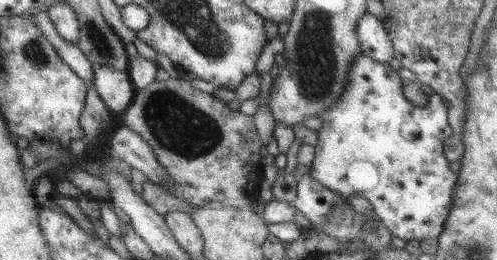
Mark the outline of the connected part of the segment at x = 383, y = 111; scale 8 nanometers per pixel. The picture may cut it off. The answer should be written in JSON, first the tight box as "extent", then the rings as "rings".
{"extent":[309,53,458,243],"rings":[[[364,53],[360,54],[351,67],[348,85],[340,101],[336,102],[325,115],[319,117],[323,120],[323,126],[317,132],[318,141],[317,145],[314,146],[314,159],[310,166],[309,174],[325,188],[329,188],[329,190],[333,190],[333,192],[347,198],[353,194],[364,196],[373,205],[376,218],[391,233],[392,238],[401,238],[401,240],[405,240],[408,243],[409,240],[422,241],[427,238],[437,239],[441,236],[454,201],[454,188],[457,184],[458,174],[451,170],[449,167],[450,162],[443,153],[443,148],[445,148],[443,142],[445,142],[446,138],[452,136],[453,132],[448,122],[448,108],[443,104],[442,96],[439,93],[433,93],[425,106],[417,106],[405,98],[403,92],[404,81],[390,65],[375,62],[370,56]]]}

